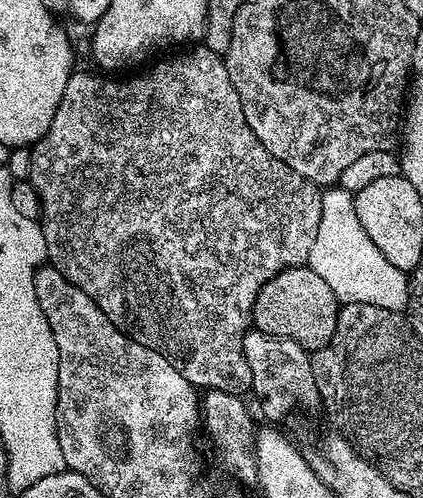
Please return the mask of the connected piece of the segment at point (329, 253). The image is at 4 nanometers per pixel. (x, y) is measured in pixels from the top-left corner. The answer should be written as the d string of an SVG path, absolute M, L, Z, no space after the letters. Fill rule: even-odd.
M328 188L321 193L322 220L318 220L318 236L314 236L314 248L310 248L310 256L306 265L314 272L325 276L332 274L356 274L364 270L364 278L356 282L356 286L348 286L342 290L344 302L365 302L378 304L387 310L400 310L402 295L406 290L405 271L394 268L382 252L366 236L366 228L358 221L358 214L354 212L354 194L351 190Z

